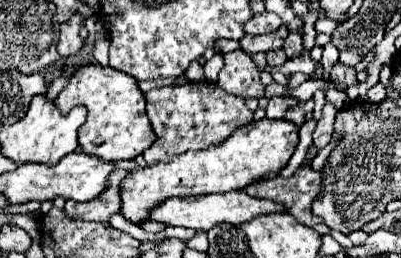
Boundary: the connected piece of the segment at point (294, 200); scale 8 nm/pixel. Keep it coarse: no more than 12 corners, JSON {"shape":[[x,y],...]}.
{"shape":[[297,169],[289,179],[255,181],[243,189],[269,199],[299,223],[329,233],[311,213],[321,173]]}

